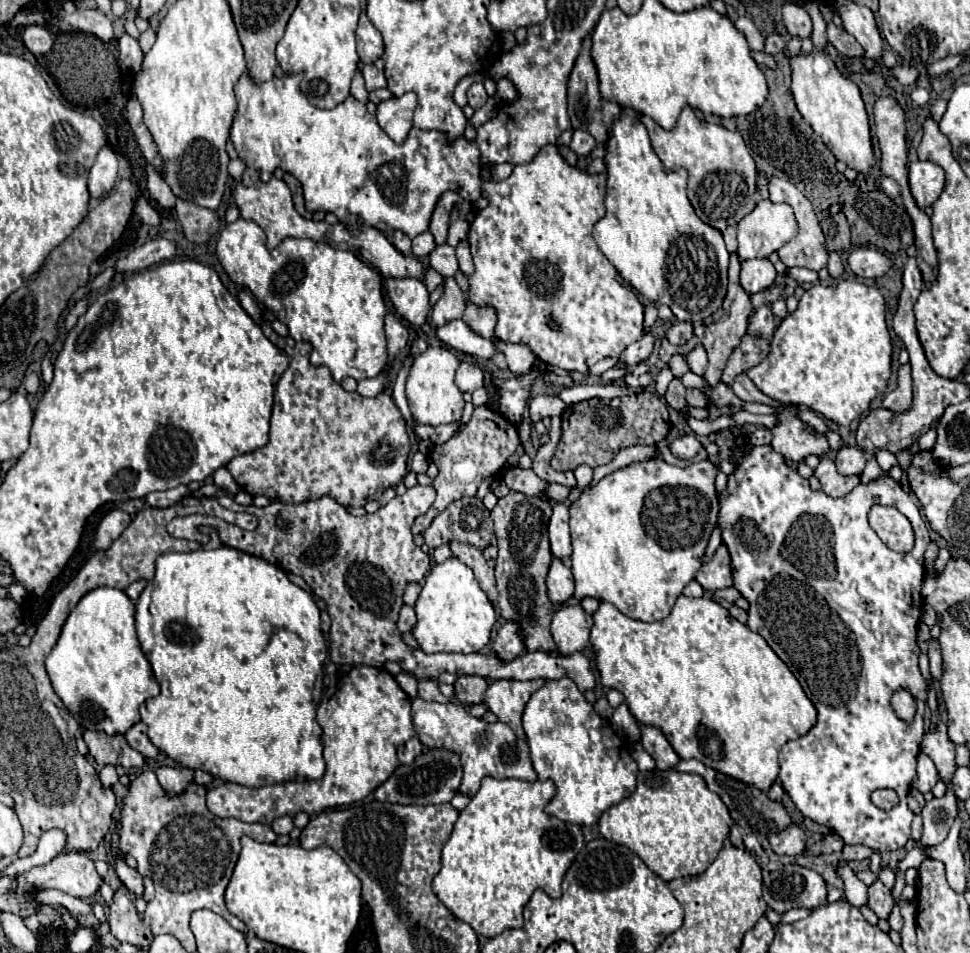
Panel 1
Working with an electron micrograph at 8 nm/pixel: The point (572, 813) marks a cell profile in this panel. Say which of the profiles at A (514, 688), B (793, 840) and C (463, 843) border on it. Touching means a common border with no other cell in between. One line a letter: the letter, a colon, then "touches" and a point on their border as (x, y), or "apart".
A: touches (524, 708)
B: apart
C: touches (551, 799)

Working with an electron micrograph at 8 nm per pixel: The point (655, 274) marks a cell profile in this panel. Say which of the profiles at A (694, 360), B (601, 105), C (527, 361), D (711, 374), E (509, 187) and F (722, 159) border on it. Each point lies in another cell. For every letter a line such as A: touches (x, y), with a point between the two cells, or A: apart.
A: apart
B: touches (609, 124)
C: apart
D: touches (727, 283)
E: touches (600, 248)
F: touches (675, 171)

